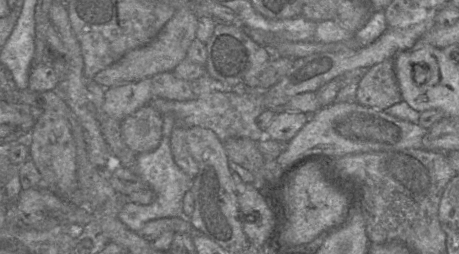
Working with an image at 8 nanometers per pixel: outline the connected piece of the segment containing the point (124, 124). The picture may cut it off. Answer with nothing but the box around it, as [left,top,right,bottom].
[120,104,163,154]

